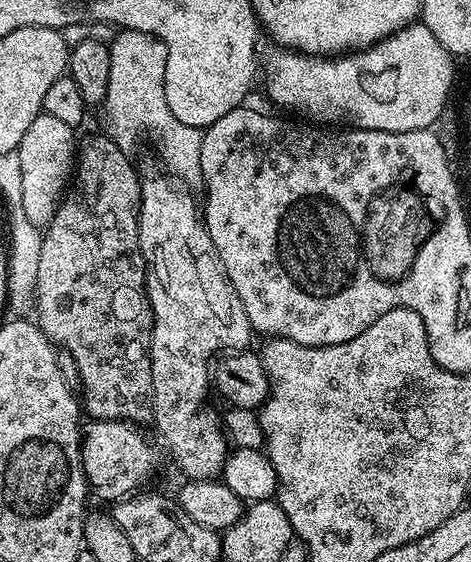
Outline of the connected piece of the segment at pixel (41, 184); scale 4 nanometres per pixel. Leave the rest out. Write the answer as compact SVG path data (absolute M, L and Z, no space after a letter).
M40 113L25 135L19 141L16 154L21 168L21 188L23 188L23 209L31 224L37 229L46 229L56 214L56 208L64 197L77 160L77 137L74 127Z

